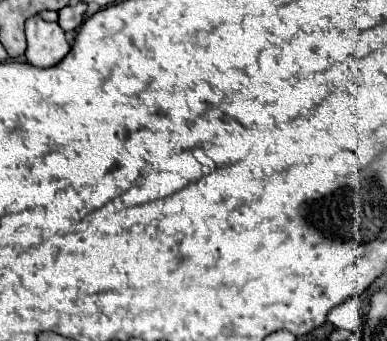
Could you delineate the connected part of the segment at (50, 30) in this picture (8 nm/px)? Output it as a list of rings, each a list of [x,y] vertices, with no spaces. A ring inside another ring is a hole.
[[[31,16],[27,22],[25,22],[25,34],[27,34],[27,62],[33,64],[33,66],[39,66],[39,68],[49,68],[49,66],[55,66],[59,64],[65,54],[69,52],[69,42],[65,40],[65,32],[63,28],[57,24],[57,22],[47,22],[39,16]]]

